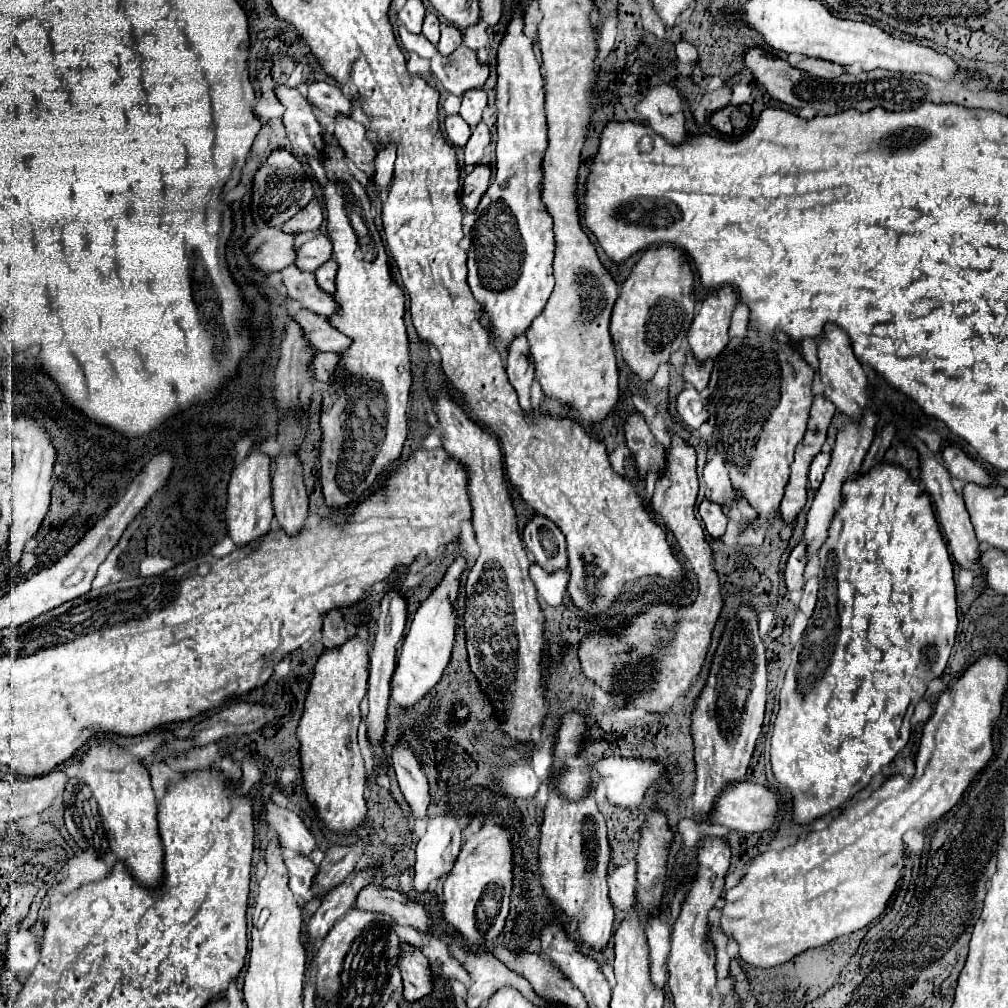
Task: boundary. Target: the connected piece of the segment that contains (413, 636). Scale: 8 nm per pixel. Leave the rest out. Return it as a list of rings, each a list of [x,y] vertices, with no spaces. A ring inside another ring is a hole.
[[[457,557],[455,563],[449,567],[445,579],[437,585],[437,589],[431,593],[431,597],[419,607],[415,613],[415,619],[411,623],[411,629],[403,641],[403,647],[397,657],[397,667],[393,675],[393,689],[391,689],[391,701],[399,707],[409,707],[425,697],[429,689],[435,687],[435,683],[441,679],[449,655],[453,649],[453,637],[455,637],[455,603],[457,603],[457,589],[459,589],[459,577],[465,571],[465,559]]]

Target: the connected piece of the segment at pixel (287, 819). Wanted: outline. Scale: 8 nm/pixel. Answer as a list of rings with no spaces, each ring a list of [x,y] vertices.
[[[273,801],[267,803],[267,823],[285,849],[305,857],[309,857],[317,849],[317,841],[301,821],[301,817],[293,811],[277,807]]]

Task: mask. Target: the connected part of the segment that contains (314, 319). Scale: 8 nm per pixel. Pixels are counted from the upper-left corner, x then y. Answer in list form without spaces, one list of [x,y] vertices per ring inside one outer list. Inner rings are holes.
[[[299,309],[291,315],[293,321],[297,321],[303,329],[305,341],[311,351],[331,351],[331,353],[341,353],[349,347],[349,337],[339,333],[329,325],[327,319],[319,317],[317,313],[309,309]]]

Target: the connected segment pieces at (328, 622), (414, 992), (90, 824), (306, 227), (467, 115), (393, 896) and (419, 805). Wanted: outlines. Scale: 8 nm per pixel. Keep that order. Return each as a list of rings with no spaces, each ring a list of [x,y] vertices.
[[[331,611],[323,621],[323,645],[325,649],[341,647],[351,637],[349,623],[343,619],[341,611]]]
[[[401,945],[401,975],[407,1001],[419,1001],[433,993],[433,977],[427,957],[421,949]]]
[[[107,741],[107,743],[93,743],[85,757],[81,759],[77,773],[69,777],[67,785],[65,785],[65,793],[63,793],[63,803],[65,803],[65,827],[69,831],[69,835],[75,837],[75,843],[81,849],[87,851],[95,851],[95,855],[99,855],[105,865],[111,869],[117,861],[127,863],[129,871],[133,873],[133,877],[147,885],[159,885],[161,877],[163,877],[163,845],[159,839],[159,831],[157,831],[157,799],[153,795],[151,789],[151,777],[149,771],[143,767],[143,763],[139,761],[139,757],[123,751],[117,743]]]
[[[313,199],[301,213],[297,213],[293,219],[289,219],[281,229],[283,233],[289,235],[297,235],[297,233],[305,233],[305,231],[317,231],[323,223],[323,211],[317,199]]]
[[[471,89],[463,95],[459,115],[467,121],[467,125],[471,125],[471,129],[475,129],[475,125],[479,125],[483,119],[485,107],[487,107],[487,93],[483,89]]]
[[[367,885],[359,897],[357,905],[365,911],[379,911],[391,915],[399,925],[409,925],[421,933],[431,931],[431,917],[427,915],[423,903],[407,899],[403,893],[385,887]]]
[[[399,739],[393,745],[391,751],[391,765],[395,769],[401,793],[405,801],[411,807],[411,813],[415,819],[427,819],[427,807],[429,807],[429,783],[421,769],[421,763],[415,755],[415,751]]]

